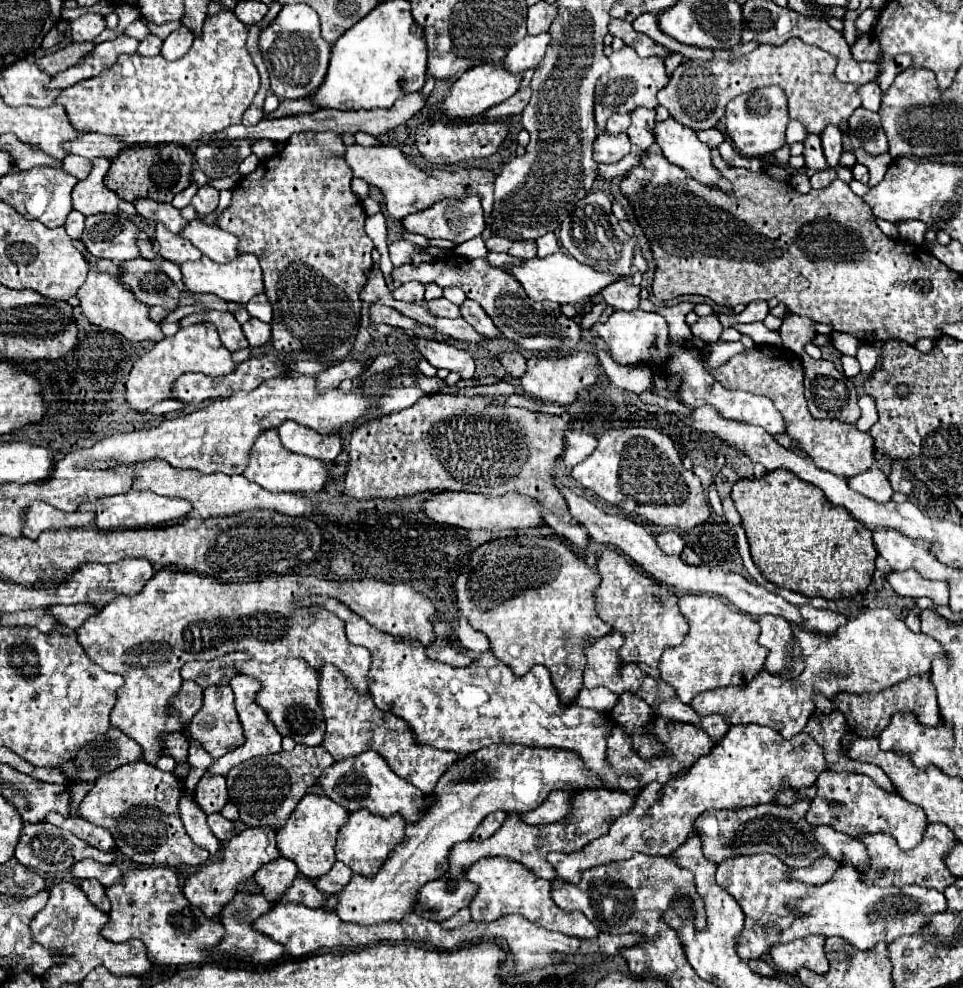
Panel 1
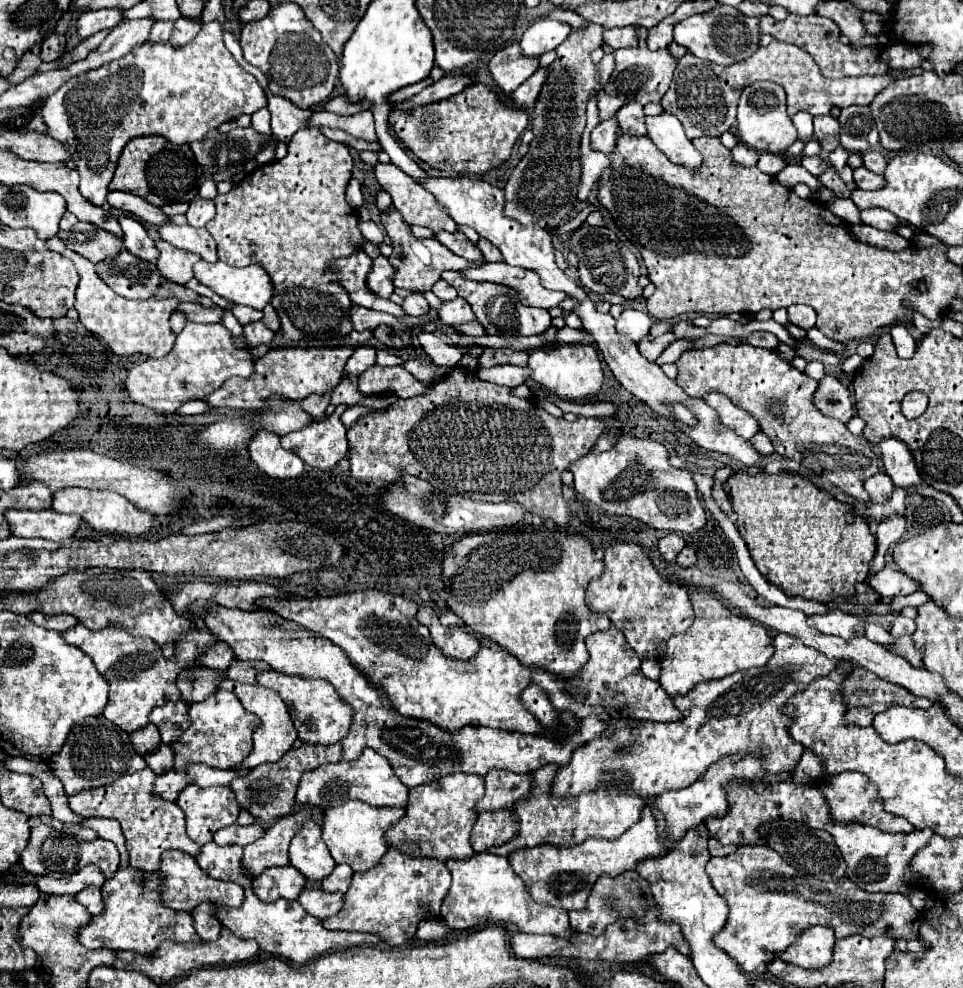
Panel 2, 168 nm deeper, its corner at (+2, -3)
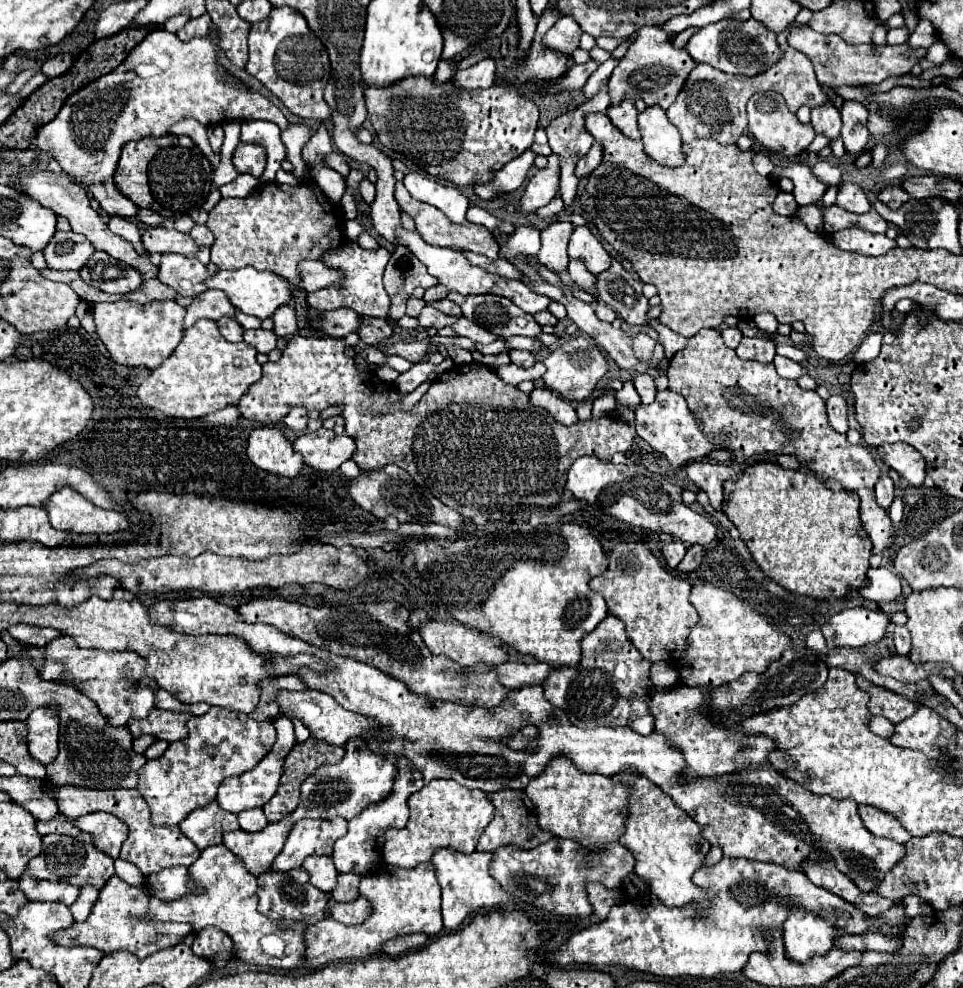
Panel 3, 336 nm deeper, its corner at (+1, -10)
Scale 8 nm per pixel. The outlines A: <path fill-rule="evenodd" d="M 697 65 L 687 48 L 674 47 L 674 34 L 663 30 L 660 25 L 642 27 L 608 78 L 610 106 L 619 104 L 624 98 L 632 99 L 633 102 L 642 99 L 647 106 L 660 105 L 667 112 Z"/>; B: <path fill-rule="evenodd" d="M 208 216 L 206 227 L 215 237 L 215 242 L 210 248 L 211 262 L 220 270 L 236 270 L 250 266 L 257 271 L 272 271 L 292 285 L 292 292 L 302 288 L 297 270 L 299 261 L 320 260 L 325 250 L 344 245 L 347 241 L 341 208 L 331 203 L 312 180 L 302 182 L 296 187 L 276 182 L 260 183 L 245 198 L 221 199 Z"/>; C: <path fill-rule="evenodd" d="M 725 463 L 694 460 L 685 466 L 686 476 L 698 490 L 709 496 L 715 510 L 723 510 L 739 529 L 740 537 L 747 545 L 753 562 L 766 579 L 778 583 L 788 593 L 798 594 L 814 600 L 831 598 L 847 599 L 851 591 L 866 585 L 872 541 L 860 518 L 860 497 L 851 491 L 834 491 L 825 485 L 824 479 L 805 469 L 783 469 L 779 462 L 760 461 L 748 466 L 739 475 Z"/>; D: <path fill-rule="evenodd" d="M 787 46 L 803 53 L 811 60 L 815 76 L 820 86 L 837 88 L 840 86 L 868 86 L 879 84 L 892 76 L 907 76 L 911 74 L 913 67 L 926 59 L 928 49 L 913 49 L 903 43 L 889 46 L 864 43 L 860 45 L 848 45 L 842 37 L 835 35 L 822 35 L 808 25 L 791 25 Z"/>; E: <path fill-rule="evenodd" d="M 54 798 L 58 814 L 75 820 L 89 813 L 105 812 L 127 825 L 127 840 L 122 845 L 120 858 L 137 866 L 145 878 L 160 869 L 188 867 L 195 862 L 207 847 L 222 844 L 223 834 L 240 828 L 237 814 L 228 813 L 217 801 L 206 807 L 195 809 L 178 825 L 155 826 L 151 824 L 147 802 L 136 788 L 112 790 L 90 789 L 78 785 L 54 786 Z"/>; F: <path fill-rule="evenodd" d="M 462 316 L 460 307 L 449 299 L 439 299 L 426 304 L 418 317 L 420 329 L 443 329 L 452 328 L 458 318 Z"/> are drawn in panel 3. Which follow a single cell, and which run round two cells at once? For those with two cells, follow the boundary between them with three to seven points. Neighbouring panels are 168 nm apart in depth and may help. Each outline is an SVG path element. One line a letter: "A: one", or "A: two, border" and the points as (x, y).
A: one
B: one
C: two, border (738, 477), (729, 479), (722, 485), (722, 508)
D: one
E: two, border (178, 825), (179, 830), (202, 851)
F: two, border (430, 306), (444, 312), (458, 317)

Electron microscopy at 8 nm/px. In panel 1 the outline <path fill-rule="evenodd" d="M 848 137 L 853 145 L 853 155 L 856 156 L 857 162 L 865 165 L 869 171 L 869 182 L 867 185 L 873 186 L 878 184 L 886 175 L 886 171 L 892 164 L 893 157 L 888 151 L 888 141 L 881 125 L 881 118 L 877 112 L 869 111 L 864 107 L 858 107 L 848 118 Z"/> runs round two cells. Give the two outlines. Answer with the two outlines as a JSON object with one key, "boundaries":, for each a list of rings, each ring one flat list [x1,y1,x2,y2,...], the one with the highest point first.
{"boundaries":[[[858,107,848,118,848,137,853,149,863,149,870,155,881,155,888,151,888,141,877,112]],[[853,149,853,155,856,156,857,162,867,167,869,171,869,182,867,185,869,186,876,185,882,180,893,161,890,153,870,155,863,149]]]}

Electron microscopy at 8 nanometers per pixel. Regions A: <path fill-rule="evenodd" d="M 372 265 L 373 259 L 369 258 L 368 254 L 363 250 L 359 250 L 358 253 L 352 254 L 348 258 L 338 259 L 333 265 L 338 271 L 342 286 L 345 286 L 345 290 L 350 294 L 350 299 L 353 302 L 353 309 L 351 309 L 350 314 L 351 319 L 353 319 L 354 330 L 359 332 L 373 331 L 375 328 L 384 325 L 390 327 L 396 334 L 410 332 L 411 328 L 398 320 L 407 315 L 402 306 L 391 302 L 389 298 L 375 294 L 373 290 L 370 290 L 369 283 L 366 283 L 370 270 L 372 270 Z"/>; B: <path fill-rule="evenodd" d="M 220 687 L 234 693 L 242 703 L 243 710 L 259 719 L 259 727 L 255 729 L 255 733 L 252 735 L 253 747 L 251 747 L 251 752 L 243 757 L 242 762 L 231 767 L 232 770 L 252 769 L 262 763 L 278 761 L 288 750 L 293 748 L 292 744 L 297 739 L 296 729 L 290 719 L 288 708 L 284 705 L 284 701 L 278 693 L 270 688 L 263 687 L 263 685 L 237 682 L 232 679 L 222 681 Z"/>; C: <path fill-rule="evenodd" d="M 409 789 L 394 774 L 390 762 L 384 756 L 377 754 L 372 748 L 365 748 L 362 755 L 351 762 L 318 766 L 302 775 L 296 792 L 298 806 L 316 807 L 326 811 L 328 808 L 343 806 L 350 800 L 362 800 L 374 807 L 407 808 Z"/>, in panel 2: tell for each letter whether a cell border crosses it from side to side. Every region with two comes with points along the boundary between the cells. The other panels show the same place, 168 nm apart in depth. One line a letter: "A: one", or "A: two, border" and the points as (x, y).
A: two, border (353, 305), (377, 309), (398, 318)
B: one
C: one

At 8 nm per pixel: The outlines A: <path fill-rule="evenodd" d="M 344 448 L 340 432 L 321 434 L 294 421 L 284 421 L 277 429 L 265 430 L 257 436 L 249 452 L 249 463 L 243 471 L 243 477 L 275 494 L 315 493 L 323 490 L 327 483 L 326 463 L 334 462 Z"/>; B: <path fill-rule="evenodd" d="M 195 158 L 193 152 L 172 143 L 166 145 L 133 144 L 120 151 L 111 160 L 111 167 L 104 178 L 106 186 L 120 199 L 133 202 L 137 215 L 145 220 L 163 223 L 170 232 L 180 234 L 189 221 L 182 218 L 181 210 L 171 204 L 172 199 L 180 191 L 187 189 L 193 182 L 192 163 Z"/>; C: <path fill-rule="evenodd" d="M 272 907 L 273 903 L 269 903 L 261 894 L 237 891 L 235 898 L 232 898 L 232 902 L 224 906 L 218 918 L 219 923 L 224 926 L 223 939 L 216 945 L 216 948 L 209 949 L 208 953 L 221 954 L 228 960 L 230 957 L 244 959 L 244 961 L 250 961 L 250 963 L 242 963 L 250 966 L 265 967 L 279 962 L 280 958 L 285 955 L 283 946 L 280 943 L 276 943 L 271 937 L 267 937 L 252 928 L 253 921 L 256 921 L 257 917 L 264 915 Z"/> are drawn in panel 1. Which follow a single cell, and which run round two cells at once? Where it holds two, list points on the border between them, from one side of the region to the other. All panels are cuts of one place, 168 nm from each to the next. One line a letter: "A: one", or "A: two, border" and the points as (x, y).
A: two, border (277, 429), (279, 440), (288, 449), (309, 457), (321, 459), (325, 463)
B: two, border (133, 202), (137, 198), (151, 198), (170, 203)
C: one

